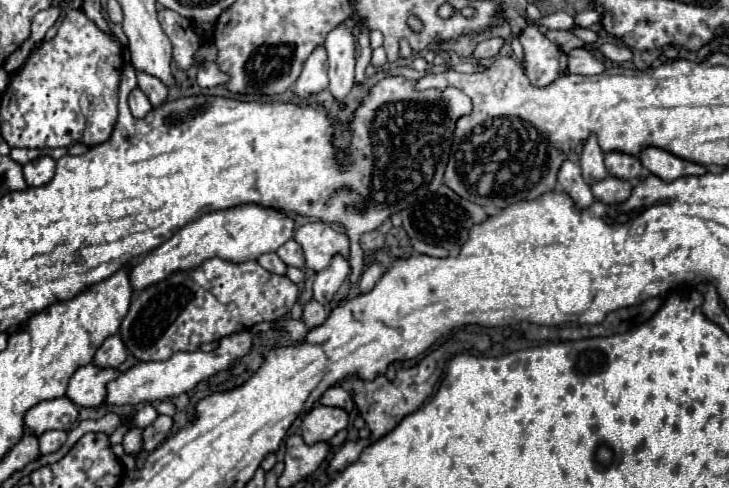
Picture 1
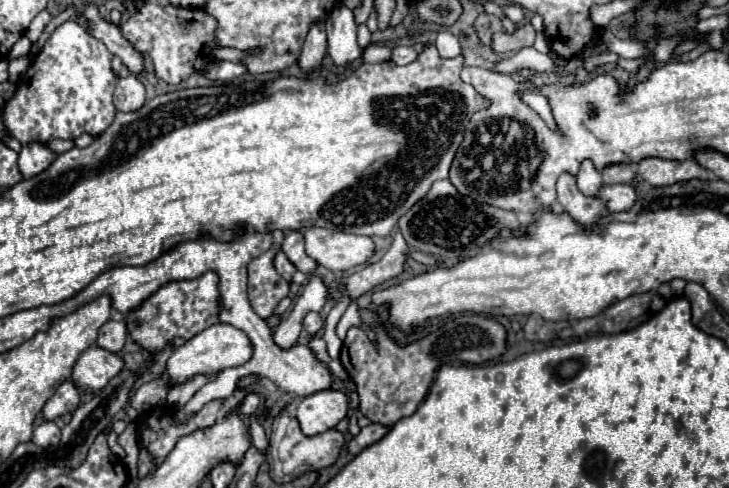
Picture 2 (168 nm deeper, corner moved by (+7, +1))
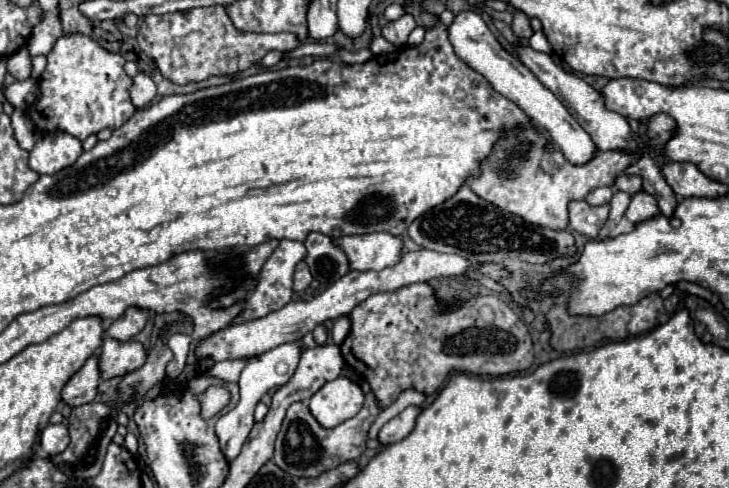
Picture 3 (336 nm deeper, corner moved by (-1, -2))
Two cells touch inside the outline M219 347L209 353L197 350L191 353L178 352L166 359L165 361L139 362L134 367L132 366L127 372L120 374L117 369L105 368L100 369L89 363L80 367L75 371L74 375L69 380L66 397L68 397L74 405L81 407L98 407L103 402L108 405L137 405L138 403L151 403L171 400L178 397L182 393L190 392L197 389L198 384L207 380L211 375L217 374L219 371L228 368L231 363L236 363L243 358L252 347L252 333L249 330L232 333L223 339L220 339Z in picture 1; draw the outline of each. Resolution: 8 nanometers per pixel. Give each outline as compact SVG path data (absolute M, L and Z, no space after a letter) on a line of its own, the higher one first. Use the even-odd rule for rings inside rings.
M249 330L239 331L219 341L219 347L209 353L200 350L191 353L178 352L165 361L137 363L106 385L105 403L116 406L133 406L138 403L154 404L195 390L198 384L207 380L211 375L228 368L231 363L240 361L252 347L252 333Z
M89 363L75 371L69 380L66 397L74 405L81 407L98 407L106 399L106 385L120 375L117 369L100 369Z

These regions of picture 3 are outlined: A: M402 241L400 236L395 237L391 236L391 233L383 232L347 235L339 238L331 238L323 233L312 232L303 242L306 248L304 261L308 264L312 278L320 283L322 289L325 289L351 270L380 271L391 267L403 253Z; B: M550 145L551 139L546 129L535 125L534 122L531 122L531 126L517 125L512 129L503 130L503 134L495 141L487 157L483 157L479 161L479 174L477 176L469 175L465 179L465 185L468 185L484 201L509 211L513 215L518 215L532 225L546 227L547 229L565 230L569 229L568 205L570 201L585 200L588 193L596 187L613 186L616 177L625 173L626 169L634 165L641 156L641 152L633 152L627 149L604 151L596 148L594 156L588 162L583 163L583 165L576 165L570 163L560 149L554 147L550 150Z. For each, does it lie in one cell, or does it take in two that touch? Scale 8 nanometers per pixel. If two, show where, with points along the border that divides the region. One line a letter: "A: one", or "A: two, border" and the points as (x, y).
A: two, border (333, 238), (332, 242), (344, 253), (350, 270)
B: one

